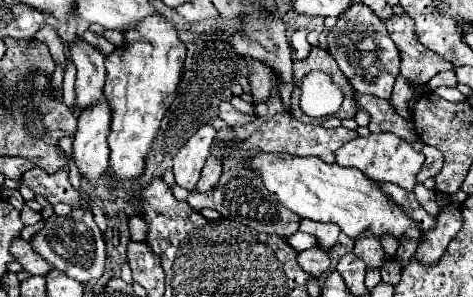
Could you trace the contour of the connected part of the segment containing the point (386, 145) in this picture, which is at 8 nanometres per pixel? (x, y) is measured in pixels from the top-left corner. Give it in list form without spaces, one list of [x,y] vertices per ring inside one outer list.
[[[382,132],[382,134],[370,134],[366,138],[354,138],[348,144],[340,146],[336,164],[338,166],[354,166],[376,182],[392,182],[410,192],[416,186],[416,176],[424,164],[424,154],[414,150],[408,142],[404,142],[396,134]]]

